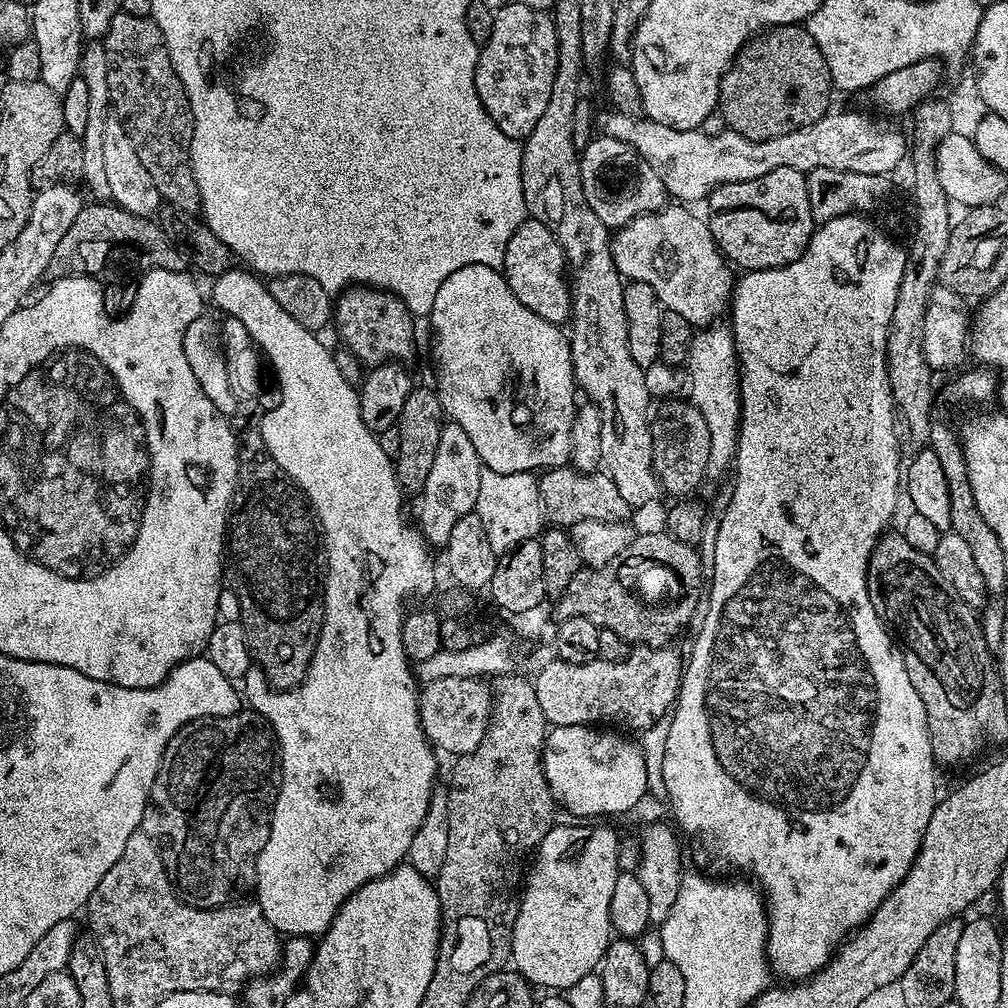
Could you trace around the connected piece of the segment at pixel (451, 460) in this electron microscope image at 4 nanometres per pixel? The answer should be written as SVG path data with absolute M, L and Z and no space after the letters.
M453 422L445 423L438 438L438 454L434 454L434 466L430 466L430 474L426 474L424 489L418 494L420 500L418 527L433 549L444 550L450 542L454 524L460 518L475 512L478 486L482 486L482 474L485 470L477 450L462 426Z

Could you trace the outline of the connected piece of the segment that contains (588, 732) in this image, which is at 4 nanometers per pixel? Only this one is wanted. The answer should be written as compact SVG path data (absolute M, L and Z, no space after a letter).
M555 726L544 740L544 773L552 791L552 799L569 812L572 818L608 818L619 812L628 812L640 804L640 799L650 792L646 778L646 758L639 743L627 740L627 735L612 730L597 730L592 726Z

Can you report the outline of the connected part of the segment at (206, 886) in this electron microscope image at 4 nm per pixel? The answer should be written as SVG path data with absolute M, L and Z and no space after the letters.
M241 710L229 716L204 716L200 720L193 720L190 724L183 724L168 740L164 757L160 763L158 774L154 778L154 786L148 795L148 805L144 811L143 832L148 835L160 851L160 861L166 870L173 888L176 889L185 904L195 908L223 908L239 892L244 892L253 887L256 882L256 859L266 846L266 838L270 838L272 829L272 815L276 809L276 799L280 793L280 753L276 742L276 732L273 730L265 716L255 710Z

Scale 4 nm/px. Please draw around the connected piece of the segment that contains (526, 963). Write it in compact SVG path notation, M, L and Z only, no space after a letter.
M604 822L568 823L572 824L557 823L548 831L546 838L542 838L542 842L536 848L534 859L527 869L526 879L522 884L520 909L518 910L518 918L514 922L514 930L512 931L511 963L514 965L515 971L519 972L529 984L535 986L537 989L544 988L540 990L567 990L574 986L576 982L581 981L582 978L595 973L597 969L599 969L601 958L606 954L609 944L611 944L614 939L612 919L610 918L610 897L614 894L614 882L618 882L618 878L621 874L620 867L618 866L620 836L614 829L607 828L607 826L604 825L607 823Z

